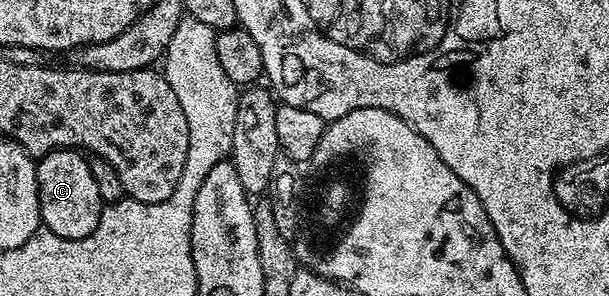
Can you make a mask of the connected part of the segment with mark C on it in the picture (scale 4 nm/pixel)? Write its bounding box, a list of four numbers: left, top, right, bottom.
[36,149,103,239]

